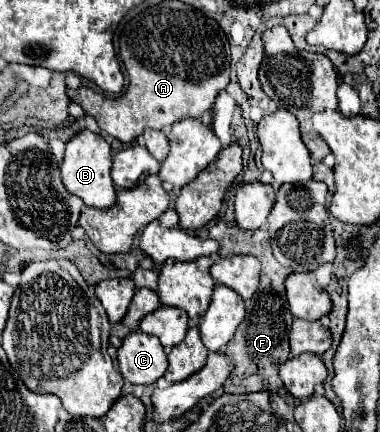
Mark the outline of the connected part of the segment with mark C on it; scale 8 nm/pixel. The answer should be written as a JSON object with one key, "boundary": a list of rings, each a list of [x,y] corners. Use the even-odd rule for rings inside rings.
{"boundary":[[[139,330],[125,336],[117,360],[119,372],[131,384],[155,384],[167,370],[167,356],[159,340]]]}

